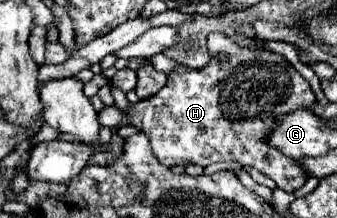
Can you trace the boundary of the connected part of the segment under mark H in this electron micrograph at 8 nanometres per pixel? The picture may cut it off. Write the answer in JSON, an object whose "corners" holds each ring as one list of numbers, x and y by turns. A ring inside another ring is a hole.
{"corners":[[221,32,209,34,207,48,211,52,211,60,205,68,191,70,177,64,177,68,169,72,167,84,155,96,131,104,131,110,125,112,127,124,141,128,149,136,151,150,163,166,185,166,189,162,199,166,209,166,215,162,239,162,243,166,253,166,271,180,275,180,277,188,285,192,295,192,305,184,305,172,295,160,287,158,275,148,269,148,263,140,265,134,269,134,269,128,273,128,277,116,315,104,315,94,309,82,281,54,239,46,233,38]]}

